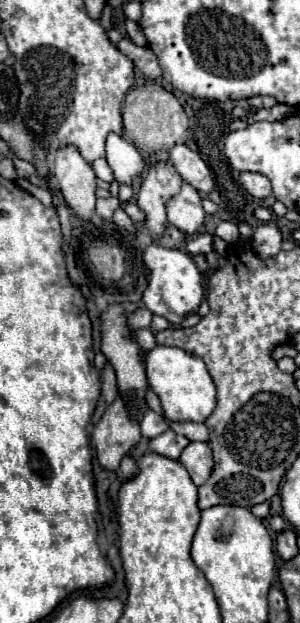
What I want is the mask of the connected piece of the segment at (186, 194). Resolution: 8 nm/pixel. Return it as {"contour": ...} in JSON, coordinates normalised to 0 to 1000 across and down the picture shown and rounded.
{"contour":[[[607,295],[600,308],[560,321],[553,343],[560,356],[613,376],[653,376],[687,347],[673,337],[667,311],[633,295]]]}

